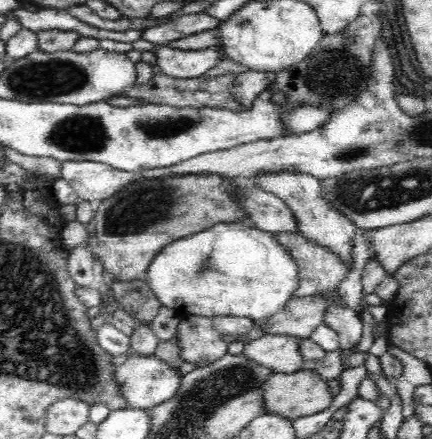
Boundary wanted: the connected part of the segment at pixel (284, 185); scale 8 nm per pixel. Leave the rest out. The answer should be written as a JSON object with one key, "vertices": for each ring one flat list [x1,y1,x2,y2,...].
{"vertices":[[276,171,257,174,251,178,249,183,262,188,266,192,274,193,284,200,292,209,296,221,298,221,300,234,318,243,318,245,328,248,328,251,336,253,344,261,344,265,348,267,349,272,352,260,351,246,356,225,326,199,326,193,324,193,322,188,322,179,306,173]]}

